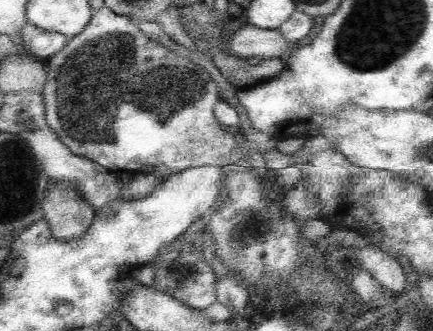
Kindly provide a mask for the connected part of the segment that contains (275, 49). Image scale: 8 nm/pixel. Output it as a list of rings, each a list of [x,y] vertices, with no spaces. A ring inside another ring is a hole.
[[[252,24],[242,26],[232,35],[229,51],[241,60],[249,57],[286,59],[298,48],[296,42],[288,41],[279,28],[262,29]]]

